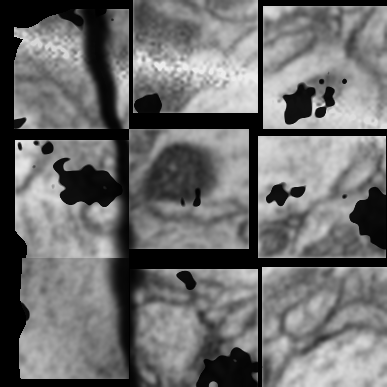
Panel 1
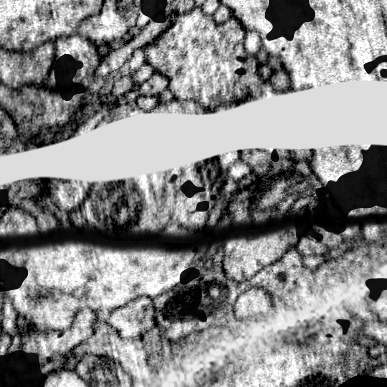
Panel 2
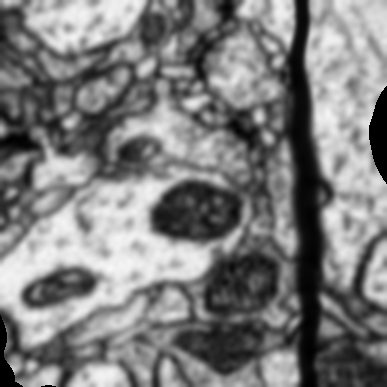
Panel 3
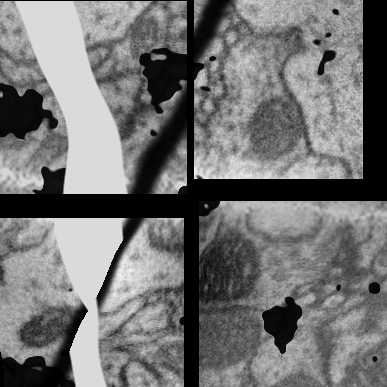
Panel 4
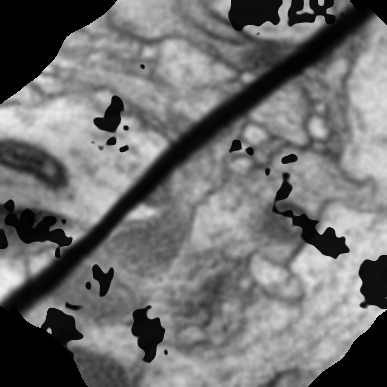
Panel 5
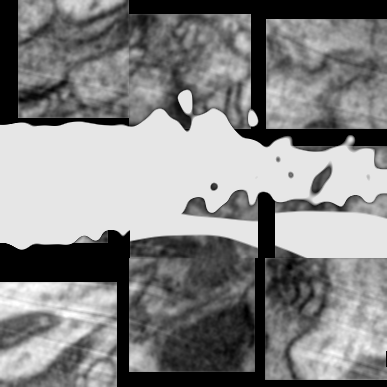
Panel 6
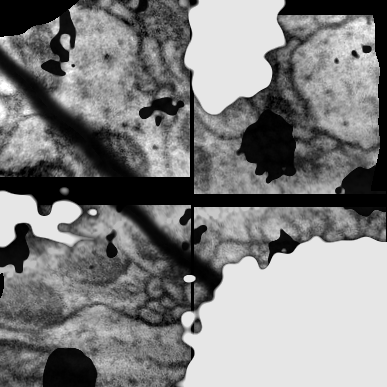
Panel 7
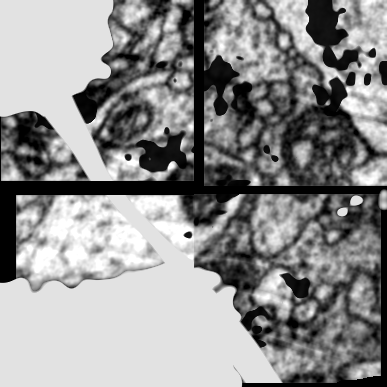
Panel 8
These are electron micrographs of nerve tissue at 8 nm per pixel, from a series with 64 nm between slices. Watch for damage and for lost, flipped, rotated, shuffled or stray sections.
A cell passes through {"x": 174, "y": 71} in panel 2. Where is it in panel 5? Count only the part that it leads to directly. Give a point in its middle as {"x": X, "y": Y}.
{"x": 276, "y": 109}

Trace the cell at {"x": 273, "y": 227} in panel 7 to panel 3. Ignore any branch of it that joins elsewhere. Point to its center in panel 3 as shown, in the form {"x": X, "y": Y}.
{"x": 259, "y": 115}

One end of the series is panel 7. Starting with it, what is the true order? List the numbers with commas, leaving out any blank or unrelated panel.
7, 6, 5, 4, 3, 1, 8, 2

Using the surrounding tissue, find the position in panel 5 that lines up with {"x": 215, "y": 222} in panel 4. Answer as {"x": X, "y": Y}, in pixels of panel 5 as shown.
{"x": 160, "y": 210}

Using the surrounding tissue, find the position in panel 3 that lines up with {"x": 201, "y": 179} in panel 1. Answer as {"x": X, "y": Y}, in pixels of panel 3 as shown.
{"x": 179, "y": 203}

